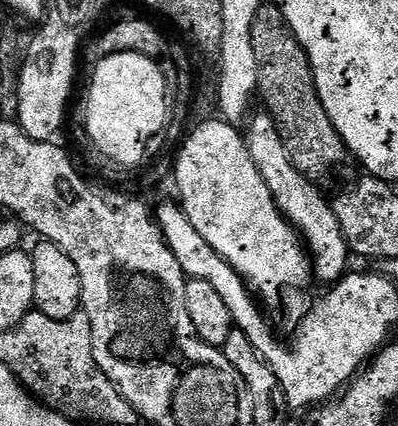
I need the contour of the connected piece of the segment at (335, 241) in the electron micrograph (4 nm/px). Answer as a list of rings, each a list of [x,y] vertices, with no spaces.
[[[258,111],[257,116],[254,114],[248,120],[243,131],[245,144],[251,153],[251,161],[255,161],[255,169],[259,169],[263,181],[267,181],[267,189],[271,189],[275,205],[301,236],[312,260],[312,274],[318,280],[321,278],[326,285],[332,285],[350,270],[351,252],[341,232],[339,221],[327,195],[325,199],[324,193],[317,188],[318,184],[309,176],[299,173],[299,169],[295,169],[295,161],[291,161],[291,153],[287,153],[287,145],[283,145],[279,129],[268,111]]]

